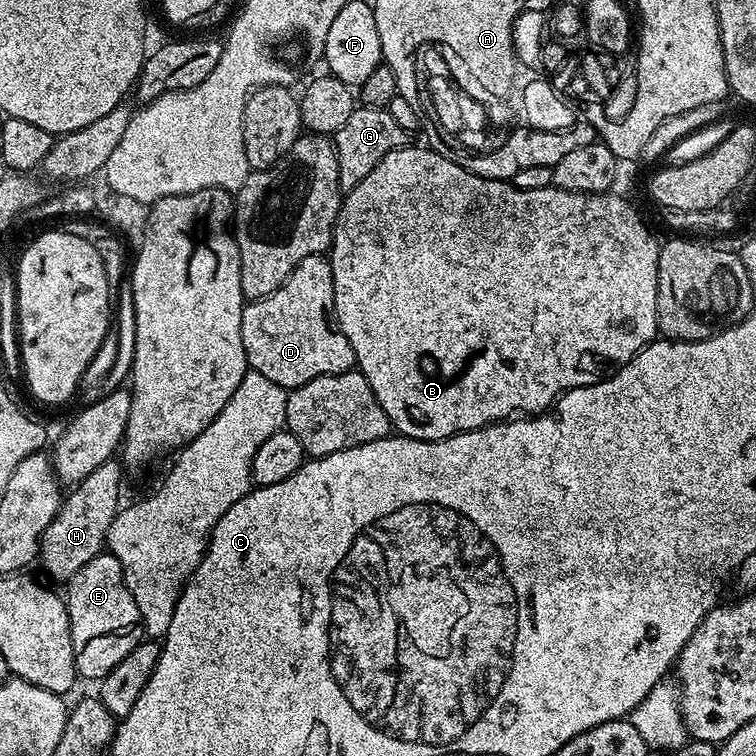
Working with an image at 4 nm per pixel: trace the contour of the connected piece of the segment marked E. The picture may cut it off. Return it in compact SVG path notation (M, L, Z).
M107 550L99 556L90 558L90 562L86 562L86 566L82 566L82 570L78 570L78 574L74 574L71 580L67 581L66 588L77 677L84 679L85 676L88 680L99 682L106 674L110 674L110 670L114 670L114 666L118 666L118 662L122 662L122 658L126 658L126 654L130 654L130 650L134 650L136 644L145 639L146 633L140 622L138 606L134 606L134 598L124 581L122 562L118 562L118 558L114 558Z

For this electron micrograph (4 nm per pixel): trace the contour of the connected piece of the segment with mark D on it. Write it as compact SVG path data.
M327 255L304 256L298 266L270 294L261 300L247 301L242 310L242 346L246 350L246 358L251 371L270 378L270 382L278 382L286 390L301 388L319 376L326 374L342 374L356 368L356 355L350 342L341 334L335 321L334 310L334 274L332 262Z

